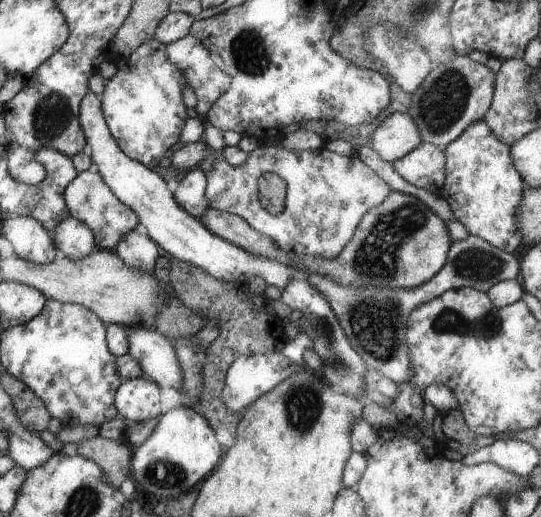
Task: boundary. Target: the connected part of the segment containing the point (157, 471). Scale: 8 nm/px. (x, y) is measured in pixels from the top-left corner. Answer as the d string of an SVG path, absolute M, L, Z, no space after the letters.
M191 407L167 411L152 435L133 452L130 476L135 478L141 490L155 494L157 498L171 498L191 490L217 468L223 454L213 427Z

